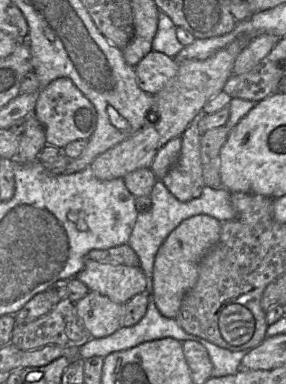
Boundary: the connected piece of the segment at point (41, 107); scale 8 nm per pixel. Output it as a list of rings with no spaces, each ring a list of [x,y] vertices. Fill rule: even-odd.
[[[66,77],[53,80],[40,91],[34,115],[44,129],[46,143],[58,148],[64,148],[75,140],[89,139],[97,124],[94,105],[73,81]]]

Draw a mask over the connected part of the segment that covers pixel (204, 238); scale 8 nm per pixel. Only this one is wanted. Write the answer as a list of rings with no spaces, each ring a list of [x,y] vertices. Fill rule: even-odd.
[[[200,214],[182,221],[159,248],[153,268],[153,298],[158,311],[175,319],[182,300],[198,280],[198,267],[203,256],[218,242],[221,223],[212,216]]]

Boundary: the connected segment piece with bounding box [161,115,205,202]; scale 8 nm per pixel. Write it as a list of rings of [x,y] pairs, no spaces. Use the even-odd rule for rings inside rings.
[[[196,116],[181,135],[181,151],[179,157],[173,167],[161,180],[167,189],[181,202],[187,202],[199,197],[205,187],[200,154],[200,142],[203,133],[200,132],[198,127],[198,119],[201,116]]]

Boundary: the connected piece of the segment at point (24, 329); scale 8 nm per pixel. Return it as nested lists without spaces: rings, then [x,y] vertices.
[[[69,299],[61,300],[49,313],[25,324],[15,324],[12,331],[11,344],[20,350],[33,350],[47,345],[61,347],[81,347],[92,338],[78,316],[75,303]]]

